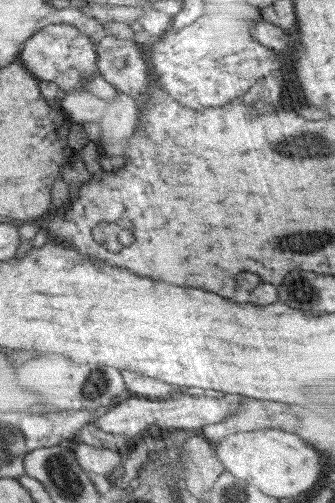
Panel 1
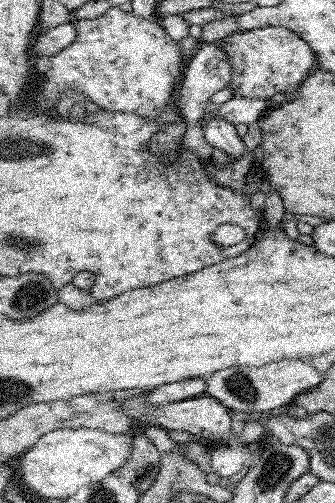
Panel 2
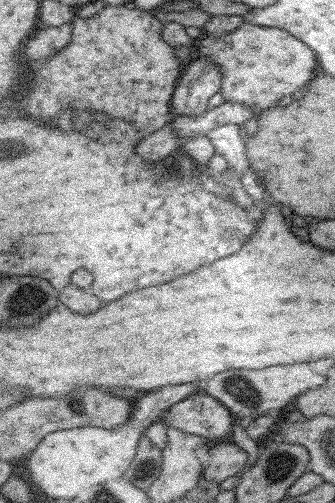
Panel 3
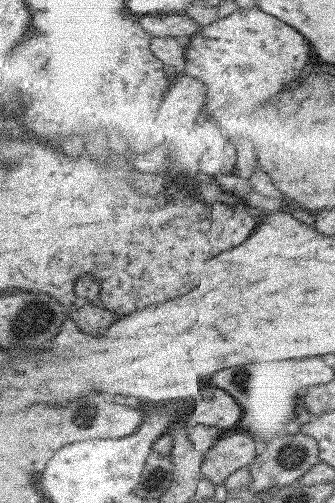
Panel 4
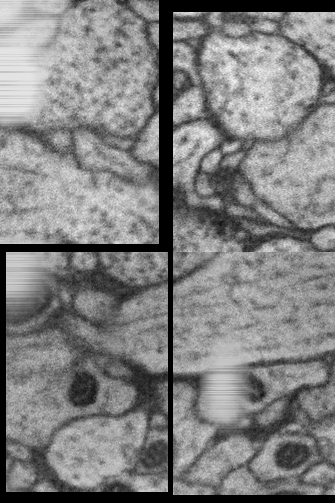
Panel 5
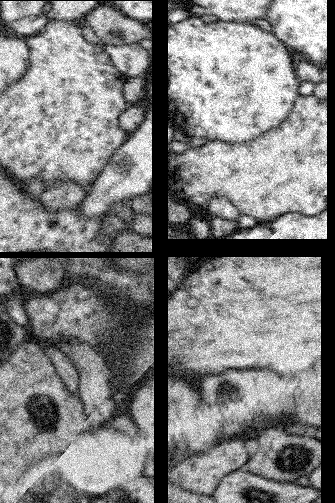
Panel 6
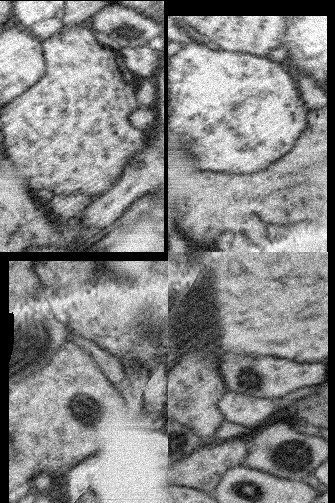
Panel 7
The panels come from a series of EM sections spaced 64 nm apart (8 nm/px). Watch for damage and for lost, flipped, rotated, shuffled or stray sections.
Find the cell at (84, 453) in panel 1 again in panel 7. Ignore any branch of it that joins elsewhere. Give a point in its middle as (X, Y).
(205, 468)

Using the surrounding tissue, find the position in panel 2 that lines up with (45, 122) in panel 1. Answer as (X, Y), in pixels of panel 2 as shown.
(289, 122)

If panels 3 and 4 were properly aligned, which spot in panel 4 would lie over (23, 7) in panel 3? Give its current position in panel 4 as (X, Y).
(15, 16)

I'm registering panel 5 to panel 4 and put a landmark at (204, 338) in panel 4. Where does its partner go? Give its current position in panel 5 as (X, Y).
(201, 337)

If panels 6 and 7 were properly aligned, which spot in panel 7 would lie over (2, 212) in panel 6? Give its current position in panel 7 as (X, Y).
(17, 212)

